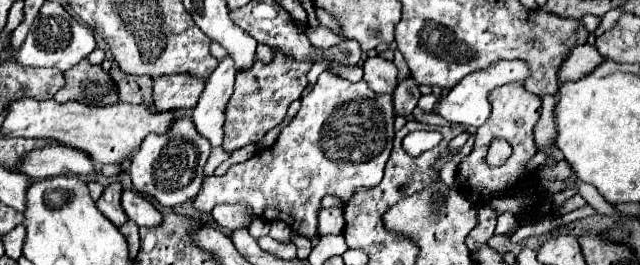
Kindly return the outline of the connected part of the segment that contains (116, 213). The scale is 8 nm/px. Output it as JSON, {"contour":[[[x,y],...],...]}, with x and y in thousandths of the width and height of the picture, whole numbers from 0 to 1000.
{"contour":[[[177,687],[177,694],[170,694],[170,702],[161,717],[158,747],[152,755],[152,785],[155,785],[180,853],[189,853],[189,845],[198,830],[192,785],[189,785],[189,770],[186,770],[189,725],[192,725],[189,694],[186,694],[186,687]]]}

